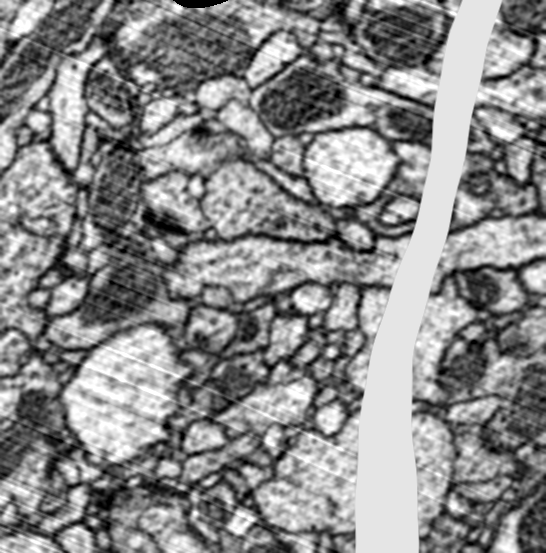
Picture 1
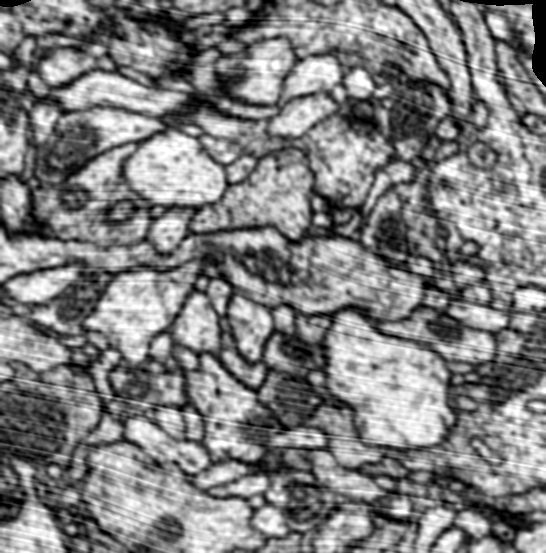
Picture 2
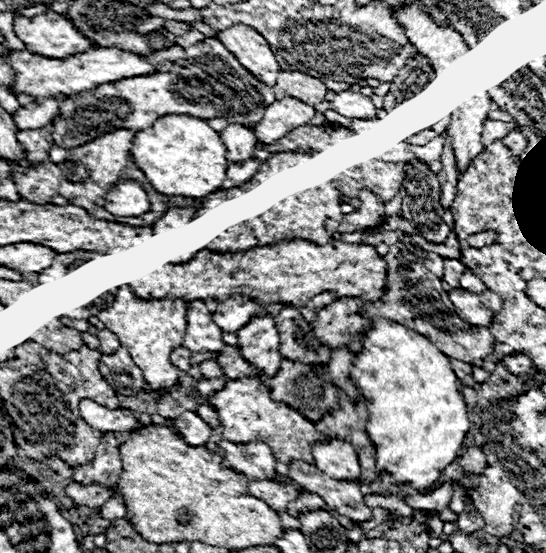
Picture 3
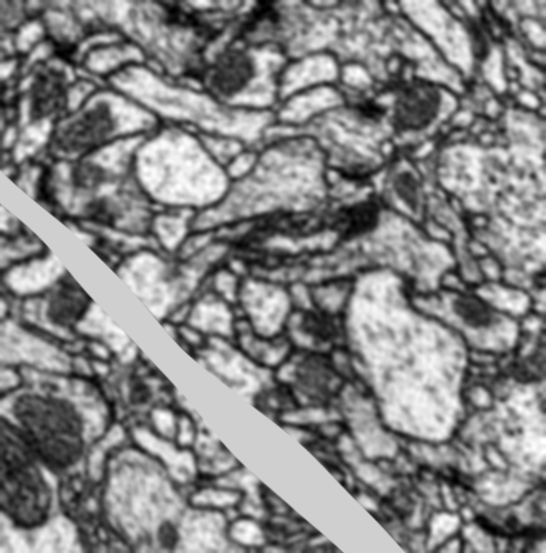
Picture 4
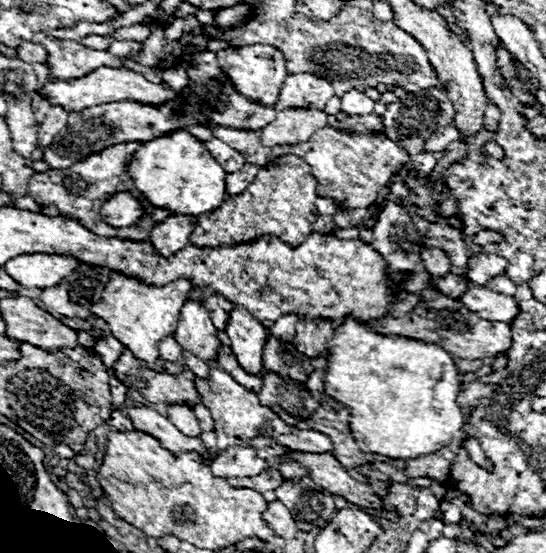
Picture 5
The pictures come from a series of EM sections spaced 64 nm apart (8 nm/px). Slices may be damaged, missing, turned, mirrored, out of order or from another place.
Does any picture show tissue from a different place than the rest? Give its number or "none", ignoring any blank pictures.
none

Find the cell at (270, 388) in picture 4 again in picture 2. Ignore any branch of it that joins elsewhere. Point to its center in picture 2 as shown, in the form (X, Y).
(236, 425)

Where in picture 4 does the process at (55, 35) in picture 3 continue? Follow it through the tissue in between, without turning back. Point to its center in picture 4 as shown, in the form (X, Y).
(101, 61)

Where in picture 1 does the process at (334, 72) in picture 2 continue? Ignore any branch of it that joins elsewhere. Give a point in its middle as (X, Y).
(214, 93)

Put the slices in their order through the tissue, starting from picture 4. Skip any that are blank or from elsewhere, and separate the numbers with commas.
4, 2, 5, 3, 1

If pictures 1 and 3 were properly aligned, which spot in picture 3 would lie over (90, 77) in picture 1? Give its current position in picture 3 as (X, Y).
(432, 64)

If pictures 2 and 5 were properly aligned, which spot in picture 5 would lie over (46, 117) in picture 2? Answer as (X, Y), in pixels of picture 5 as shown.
(57, 110)

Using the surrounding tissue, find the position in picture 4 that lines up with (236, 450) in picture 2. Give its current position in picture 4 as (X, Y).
(219, 459)

